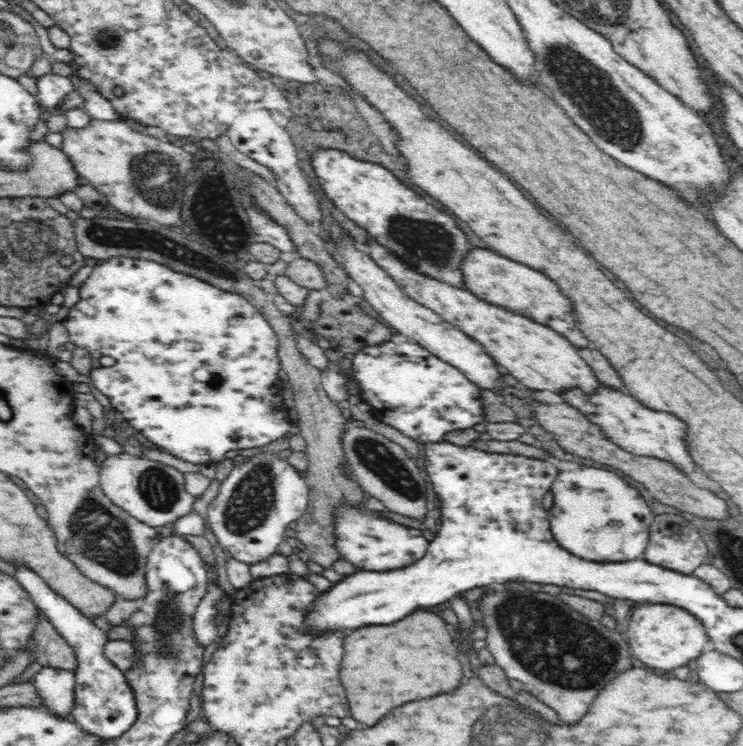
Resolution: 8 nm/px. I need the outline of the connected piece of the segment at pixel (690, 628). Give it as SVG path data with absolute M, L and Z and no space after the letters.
M642 606L634 610L628 626L628 644L630 652L648 668L662 670L666 676L672 676L676 668L688 666L692 660L702 656L704 644L708 642L706 628L698 618L680 610L680 606Z

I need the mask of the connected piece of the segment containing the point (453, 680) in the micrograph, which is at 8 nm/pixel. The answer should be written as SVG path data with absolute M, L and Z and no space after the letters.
M414 610L410 618L402 618L402 622L394 622L390 626L370 626L370 628L358 628L350 634L346 634L346 654L342 656L342 686L346 686L346 698L350 702L352 716L364 726L374 724L380 720L388 710L408 702L408 700L420 700L428 698L440 692L448 692L456 688L462 680L462 670L458 662L460 644L458 650L452 642L452 634L448 632L444 620L436 616L434 612L422 612Z

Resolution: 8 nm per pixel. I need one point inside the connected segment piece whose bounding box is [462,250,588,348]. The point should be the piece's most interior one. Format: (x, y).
(506, 284)

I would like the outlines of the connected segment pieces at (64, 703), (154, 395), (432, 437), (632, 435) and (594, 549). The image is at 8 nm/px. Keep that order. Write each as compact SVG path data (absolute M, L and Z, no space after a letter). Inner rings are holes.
M42 668L34 680L32 686L36 688L36 694L50 714L58 718L72 720L74 710L74 688L76 688L76 674L68 670L58 668Z
M110 258L108 262L102 262L98 266L94 266L94 270L90 272L90 276L78 286L80 292L80 300L74 304L74 308L70 308L68 312L68 320L64 320L64 328L68 330L70 342L76 348L84 348L90 352L92 356L92 374L90 374L90 384L104 392L112 406L116 408L116 412L120 410L124 414L124 418L138 430L142 432L146 438L150 438L154 444L168 448L166 452L184 458L188 462L214 462L214 460L222 460L224 452L234 452L236 448L242 450L250 450L250 448L264 448L272 442L276 442L278 438L286 438L290 434L296 432L296 426L292 424L292 412L284 408L284 400L282 400L282 390L276 386L278 384L278 372L282 370L282 362L280 362L280 340L278 334L274 332L274 328L268 324L268 320L252 306L250 300L242 298L240 294L232 294L232 292L224 292L218 290L216 286L210 286L208 282L202 282L200 278L182 274L182 272L174 272L168 266L162 266L158 262L150 262L150 260L134 260L134 258ZM102 356L112 356L116 360L114 366L102 366L98 360ZM238 428L238 436L242 436L238 440L238 446L234 446L234 442L230 442L230 434L234 434L234 430Z
M386 342L380 346L368 346L362 352L354 354L352 368L362 388L362 400L376 410L378 422L382 422L382 426L390 426L390 430L398 430L402 438L410 438L410 442L418 442L418 446L442 444L446 442L448 434L456 430L466 430L472 424L482 422L480 388L466 376L462 376L456 370L456 366L440 360L438 356L432 356L414 342L404 342L404 344Z
M600 386L596 394L584 394L580 388L570 388L562 394L564 402L580 410L592 424L600 426L602 434L612 442L618 444L618 448L632 452L634 456L652 456L666 462L672 462L678 466L686 476L696 470L696 464L692 456L688 454L686 446L686 422L680 418L668 414L668 412L656 412L644 408L640 402L636 402L632 396L622 396L616 390Z
M594 466L564 470L556 476L550 492L554 494L554 506L548 512L550 528L554 540L558 540L564 550L590 562L622 562L642 558L644 548L650 544L646 530L654 524L654 514L638 490L628 486L620 476ZM574 496L578 496L578 510L564 510L562 506L570 506Z

